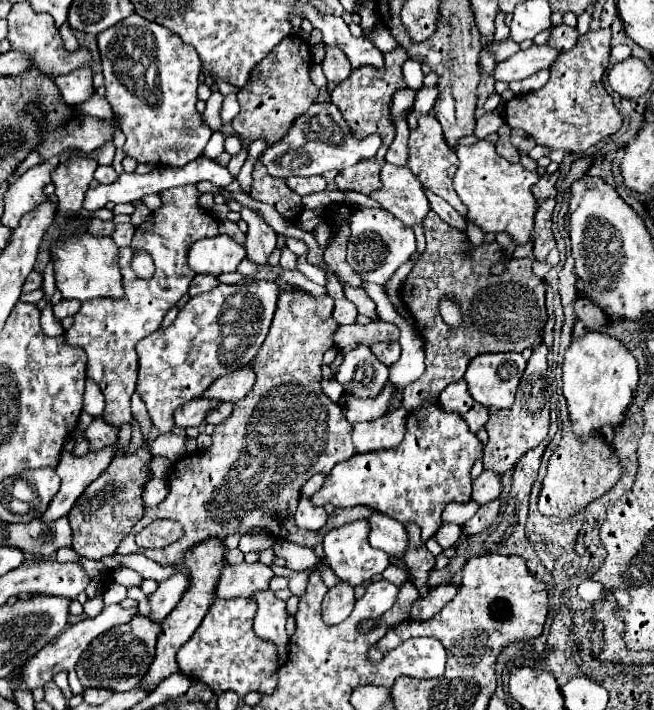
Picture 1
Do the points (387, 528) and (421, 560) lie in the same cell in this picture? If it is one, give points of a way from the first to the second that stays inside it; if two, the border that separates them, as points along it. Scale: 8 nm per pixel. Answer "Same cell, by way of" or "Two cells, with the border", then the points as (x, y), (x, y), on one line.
Two cells, with the border (401, 561), (404, 552), (408, 549), (408, 533), (404, 524)

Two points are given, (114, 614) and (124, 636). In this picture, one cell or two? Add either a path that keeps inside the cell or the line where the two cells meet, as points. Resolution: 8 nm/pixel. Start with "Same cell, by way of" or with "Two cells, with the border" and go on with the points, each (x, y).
Two cells, with the border (95, 639), (99, 638), (99, 635), (106, 634), (107, 631), (114, 630), (115, 627), (126, 626), (126, 624), (132, 623), (132, 620), (138, 614)

